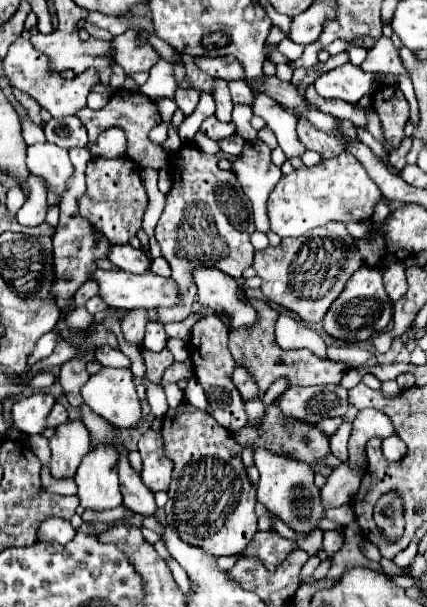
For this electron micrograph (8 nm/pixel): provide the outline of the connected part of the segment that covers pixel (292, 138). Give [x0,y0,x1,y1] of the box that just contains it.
[254,92,306,158]

